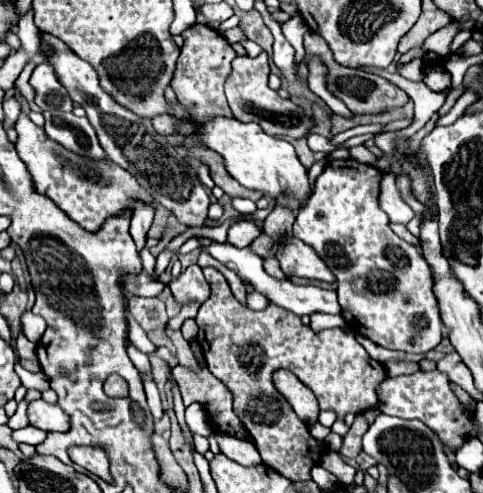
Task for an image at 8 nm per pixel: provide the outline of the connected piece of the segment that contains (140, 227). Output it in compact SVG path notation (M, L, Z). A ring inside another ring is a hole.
M136 202L132 224L130 224L130 234L138 246L138 252L146 246L146 232L152 226L152 218L154 218L154 210L148 204Z

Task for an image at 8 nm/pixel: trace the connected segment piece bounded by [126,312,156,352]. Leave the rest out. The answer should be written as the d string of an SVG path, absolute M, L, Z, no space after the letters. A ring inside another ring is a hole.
M126 312L126 322L128 322L128 340L134 344L134 346L142 346L144 352L154 352L156 346L148 340L146 332L142 330L142 326L134 320L134 316L130 312Z

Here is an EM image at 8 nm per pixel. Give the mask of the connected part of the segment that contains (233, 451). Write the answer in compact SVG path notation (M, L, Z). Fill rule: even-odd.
M214 434L218 444L220 444L220 450L234 462L242 464L242 466L258 466L262 464L262 458L256 450L256 446L252 442L246 442L246 440L238 440L238 438L232 438L228 434Z

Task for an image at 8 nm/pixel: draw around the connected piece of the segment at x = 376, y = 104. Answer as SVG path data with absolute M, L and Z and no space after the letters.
M308 30L306 36L304 36L304 48L306 48L306 60L298 66L298 76L306 80L306 78L308 78L308 68L306 68L308 58L314 56L314 54L322 56L322 60L324 60L326 66L328 66L328 88L330 88L340 100L344 100L344 104L348 106L348 110L354 112L354 114L378 114L378 112L382 112L382 110L390 110L390 108L404 106L404 104L410 100L404 90L400 90L396 84L388 82L386 78L368 74L368 72L364 72L364 70L340 66L340 64L332 58L332 50L328 50L328 42L324 42L324 38L318 36L318 34L312 32L312 30Z

